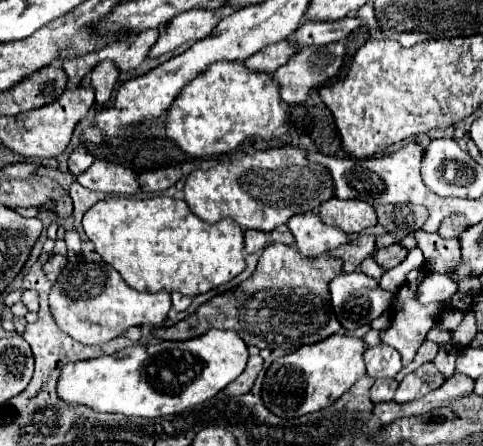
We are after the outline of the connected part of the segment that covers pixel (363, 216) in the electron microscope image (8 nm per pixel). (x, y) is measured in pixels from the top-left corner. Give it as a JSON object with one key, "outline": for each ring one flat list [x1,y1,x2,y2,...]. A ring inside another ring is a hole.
{"outline":[[330,198,326,204,320,204,318,216,328,226,338,226,346,234,362,232,368,226,376,224,376,210,368,202,358,200,340,200]]}

